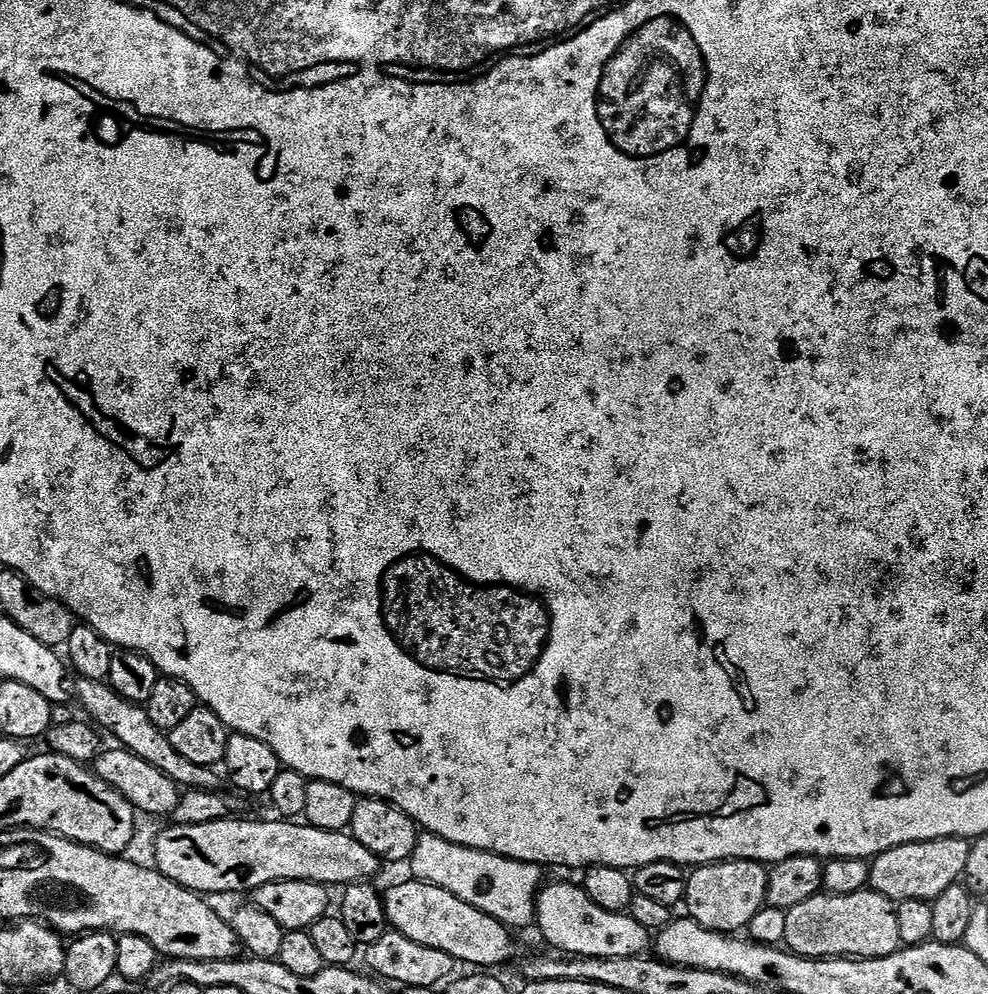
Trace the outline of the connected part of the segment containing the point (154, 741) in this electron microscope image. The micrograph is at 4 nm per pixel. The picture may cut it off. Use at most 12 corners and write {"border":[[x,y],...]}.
{"border":[[81,679],[79,707],[117,745],[181,789],[221,787],[219,771],[182,758],[147,707]]}

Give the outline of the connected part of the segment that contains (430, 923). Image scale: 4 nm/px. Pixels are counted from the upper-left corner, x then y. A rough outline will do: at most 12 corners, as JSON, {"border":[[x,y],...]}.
{"border":[[405,878],[383,893],[393,929],[461,965],[512,956],[507,924]]}

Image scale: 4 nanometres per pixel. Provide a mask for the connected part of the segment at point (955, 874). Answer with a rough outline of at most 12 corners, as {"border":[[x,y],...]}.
{"border":[[972,840],[894,846],[871,861],[868,888],[934,901],[963,881]]}

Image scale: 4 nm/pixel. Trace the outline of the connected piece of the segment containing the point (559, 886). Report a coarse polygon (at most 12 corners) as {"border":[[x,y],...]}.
{"border":[[545,883],[535,927],[557,953],[634,958],[654,936],[579,883]]}

